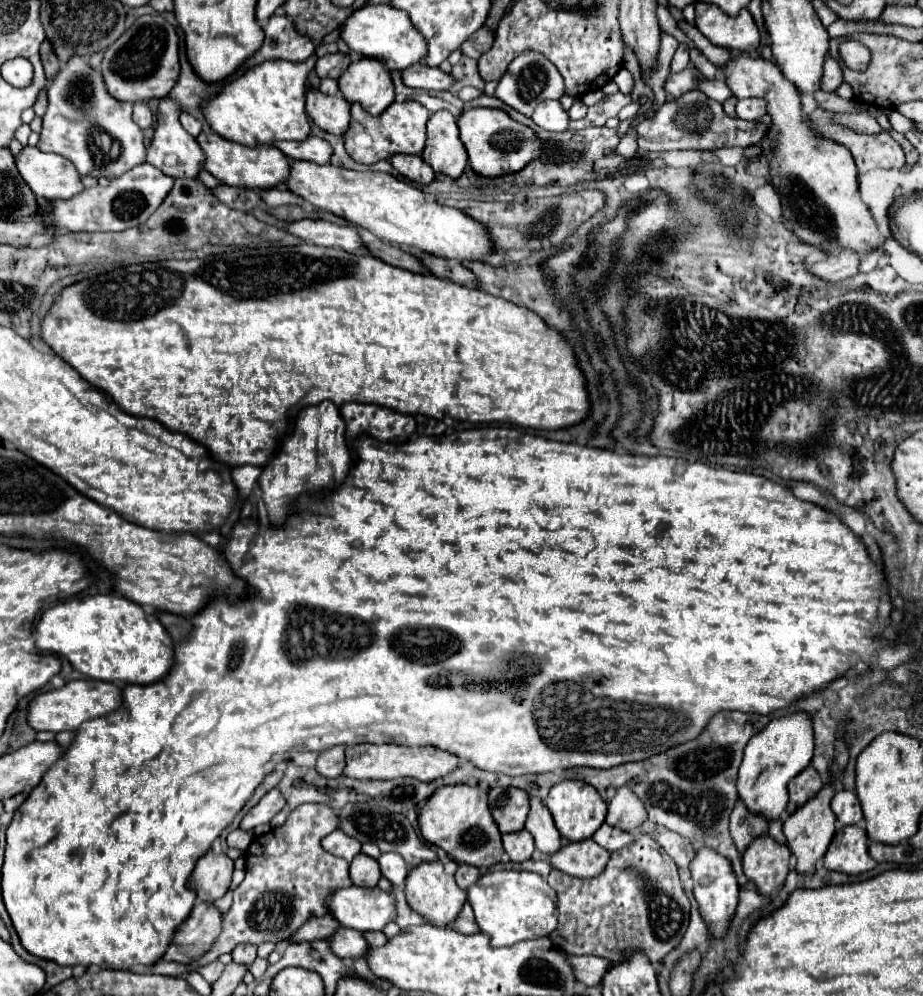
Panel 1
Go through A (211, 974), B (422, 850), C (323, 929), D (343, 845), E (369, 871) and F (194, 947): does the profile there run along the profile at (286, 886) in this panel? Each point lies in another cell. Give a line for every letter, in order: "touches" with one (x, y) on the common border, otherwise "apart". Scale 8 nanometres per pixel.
A: touches (209, 963)
B: touches (338, 820)
C: touches (303, 923)
D: touches (328, 851)
E: touches (349, 874)
F: touches (211, 944)

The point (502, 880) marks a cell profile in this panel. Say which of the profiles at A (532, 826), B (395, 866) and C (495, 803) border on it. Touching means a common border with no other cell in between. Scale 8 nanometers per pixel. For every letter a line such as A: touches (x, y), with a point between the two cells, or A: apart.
A: apart
B: apart
C: apart

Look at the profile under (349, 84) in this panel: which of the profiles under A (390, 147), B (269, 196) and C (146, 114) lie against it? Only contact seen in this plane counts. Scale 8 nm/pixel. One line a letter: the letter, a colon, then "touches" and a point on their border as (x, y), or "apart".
A: touches (370, 113)
B: apart
C: apart

